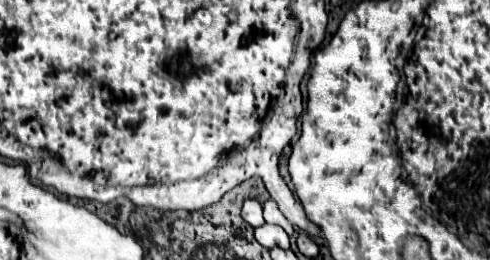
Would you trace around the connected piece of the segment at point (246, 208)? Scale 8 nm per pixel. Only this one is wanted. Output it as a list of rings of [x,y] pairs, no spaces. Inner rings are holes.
[[[245,200],[241,214],[243,214],[245,222],[251,224],[253,228],[265,224],[265,220],[263,220],[263,208],[261,208],[261,204],[257,200]]]

